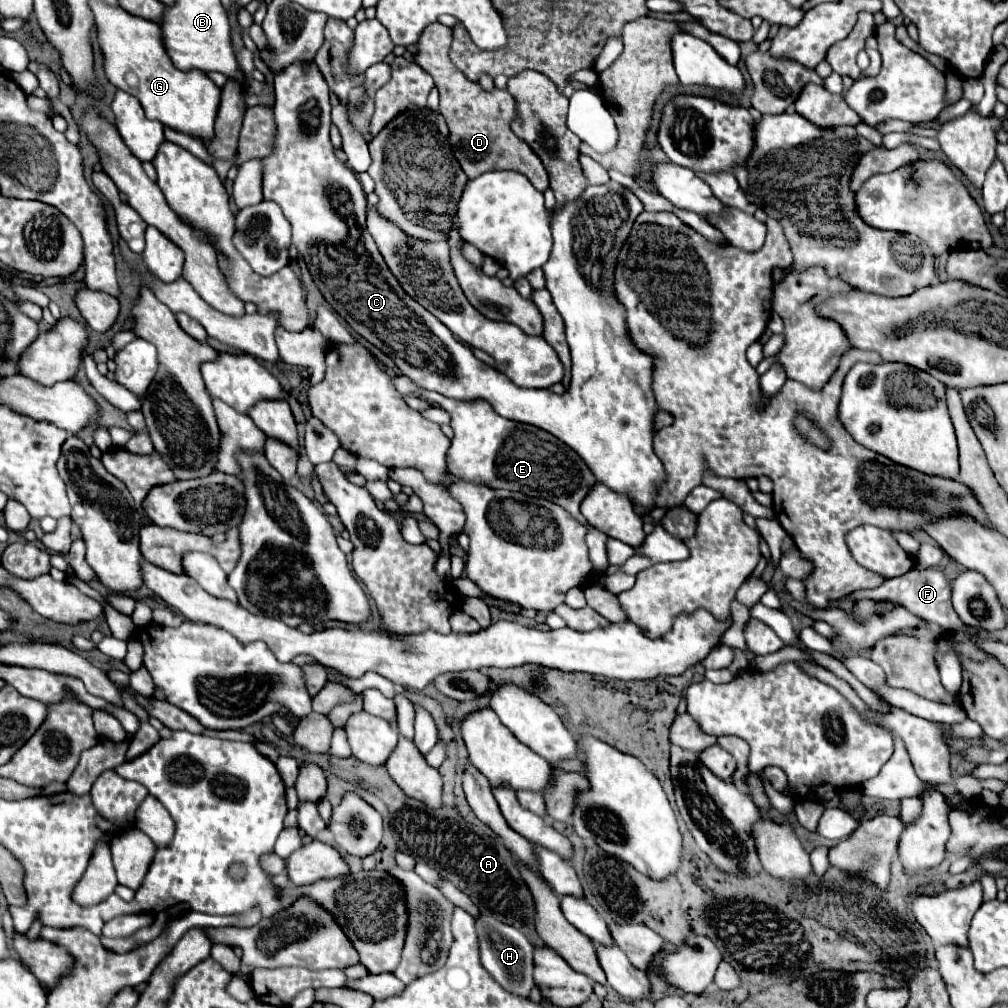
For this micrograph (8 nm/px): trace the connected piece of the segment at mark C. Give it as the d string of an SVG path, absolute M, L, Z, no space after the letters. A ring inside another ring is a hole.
M293 62L293 66L289 66L281 76L275 76L275 120L275 150L271 156L263 158L263 198L281 206L285 218L293 226L293 244L305 258L317 288L335 308L335 312L341 314L345 322L367 342L383 350L399 366L399 370L419 386L457 400L483 398L503 418L533 424L551 432L587 462L599 482L651 512L665 482L663 464L653 450L655 414L659 410L651 388L653 356L637 350L633 340L629 340L625 306L617 302L617 294L613 292L617 254L621 252L635 218L643 212L643 204L637 200L637 196L617 182L609 182L605 186L587 186L579 200L555 210L551 216L553 250L549 260L543 264L543 272L547 290L551 292L553 302L567 326L567 342L573 356L573 382L565 394L555 394L549 388L519 388L505 374L499 374L499 370L477 360L473 350L459 342L441 320L405 294L389 266L385 266L373 236L367 232L365 192L357 176L333 154L333 144L329 140L329 88L325 78L321 78L321 70L317 70L313 62L309 62L309 66Z

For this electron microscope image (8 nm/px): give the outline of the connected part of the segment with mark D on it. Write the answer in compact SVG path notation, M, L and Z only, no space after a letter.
M439 22L431 24L429 30L425 30L417 42L417 64L433 76L435 86L439 88L439 112L447 120L449 142L463 172L469 180L473 180L491 170L515 170L525 174L537 190L547 190L549 180L545 168L541 166L541 160L511 130L511 122L517 118L515 98L507 90L485 92L479 84L467 80L465 74L449 58L451 38L453 34L449 26L443 26Z

